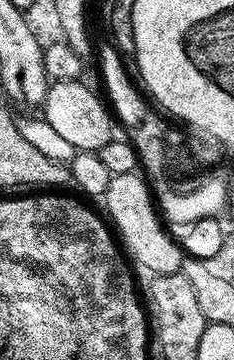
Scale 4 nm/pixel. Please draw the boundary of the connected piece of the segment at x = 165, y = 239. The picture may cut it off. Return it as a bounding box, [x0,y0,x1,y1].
[104,171,184,276]

